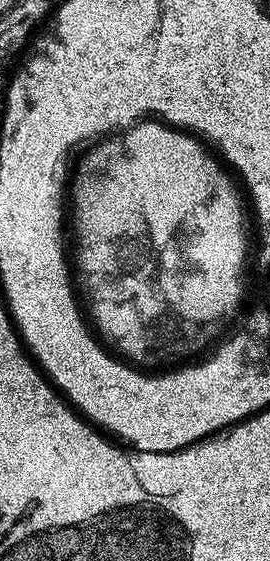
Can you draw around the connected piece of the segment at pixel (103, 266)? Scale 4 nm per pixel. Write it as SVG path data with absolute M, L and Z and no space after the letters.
M141 121L127 128L119 137L105 138L99 145L93 146L91 148L93 151L81 161L80 168L76 171L76 184L73 187L71 184L70 187L71 202L72 199L76 202L76 263L74 259L74 267L75 270L76 267L80 270L78 291L86 308L87 318L98 332L99 338L117 356L123 357L129 364L139 365L144 369L160 369L156 367L162 366L163 363L174 365L178 361L178 356L188 354L188 351L202 346L215 344L221 338L225 319L232 314L232 308L236 306L239 277L246 272L244 258L248 255L248 227L244 224L245 196L242 191L240 196L240 191L236 188L237 180L231 174L228 176L224 172L225 164L203 142L200 144L198 140L191 139L188 134L187 130L177 129L163 121Z

